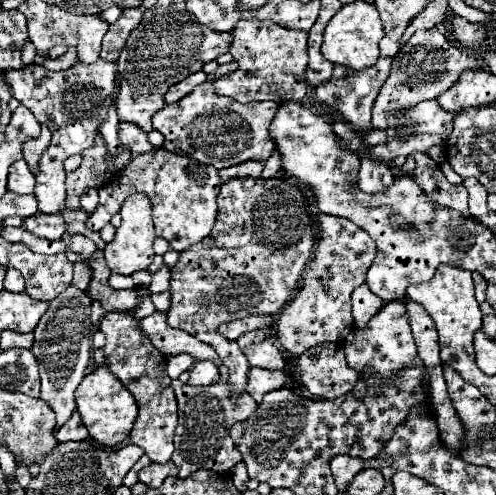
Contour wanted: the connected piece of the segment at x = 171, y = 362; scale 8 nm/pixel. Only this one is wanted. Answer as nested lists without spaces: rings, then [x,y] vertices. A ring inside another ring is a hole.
[[[175,355],[175,357],[169,357],[167,359],[167,373],[171,379],[177,379],[183,371],[191,369],[193,367],[193,357],[189,355]]]

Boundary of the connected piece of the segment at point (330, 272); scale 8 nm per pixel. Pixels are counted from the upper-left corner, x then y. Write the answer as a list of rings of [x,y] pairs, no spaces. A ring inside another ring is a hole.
[[[319,213],[319,225],[321,229],[317,251],[309,263],[311,269],[307,269],[303,275],[303,289],[291,299],[291,303],[287,303],[277,323],[279,343],[293,355],[301,355],[303,349],[309,349],[317,343],[343,341],[353,329],[353,319],[355,327],[365,327],[371,315],[377,313],[379,307],[383,307],[383,299],[373,295],[365,285],[367,269],[375,257],[373,239],[355,223],[343,217]],[[351,303],[353,303],[353,317],[351,317]]]

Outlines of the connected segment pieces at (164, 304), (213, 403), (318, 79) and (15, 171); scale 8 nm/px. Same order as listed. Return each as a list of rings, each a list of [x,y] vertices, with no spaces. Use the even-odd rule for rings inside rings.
[[[169,291],[153,293],[151,299],[153,299],[153,305],[157,307],[157,311],[161,311],[161,313],[167,313],[167,311],[169,311],[169,305],[171,305],[171,295],[169,295]]]
[[[173,381],[171,387],[175,389],[177,403],[179,403],[179,425],[175,431],[175,453],[171,461],[179,467],[181,479],[189,477],[197,469],[211,469],[215,473],[225,473],[233,465],[241,461],[239,449],[233,445],[229,437],[229,427],[235,421],[247,417],[247,411],[255,411],[257,403],[243,393],[237,403],[231,403],[227,397],[225,383],[215,383],[209,387],[191,387],[181,381]]]
[[[309,43],[309,67],[305,71],[305,81],[311,87],[317,87],[331,75],[333,75],[333,63],[325,61],[321,53],[321,43]]]
[[[21,159],[21,161],[15,161],[11,167],[9,167],[9,183],[7,183],[7,189],[13,191],[13,193],[33,193],[35,189],[35,175],[29,171],[27,163]]]

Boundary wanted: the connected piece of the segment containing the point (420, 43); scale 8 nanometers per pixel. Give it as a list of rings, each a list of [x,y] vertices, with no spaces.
[[[433,27],[427,31],[415,31],[407,43],[401,45],[397,57],[393,57],[391,73],[379,91],[373,105],[373,127],[385,131],[391,115],[399,113],[399,109],[411,109],[423,99],[437,99],[443,95],[455,81],[459,81],[463,71],[479,71],[479,61],[467,51],[443,43],[443,35]]]

